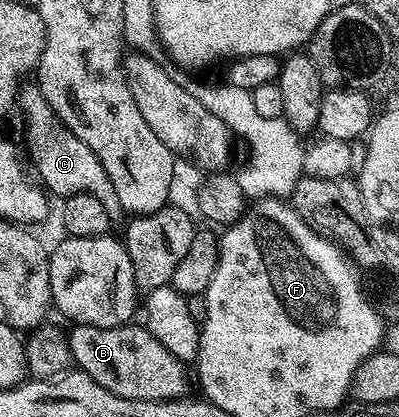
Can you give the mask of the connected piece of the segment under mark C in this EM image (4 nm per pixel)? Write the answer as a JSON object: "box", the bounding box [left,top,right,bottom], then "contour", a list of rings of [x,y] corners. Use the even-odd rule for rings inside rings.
{"box":[19,84,123,223],"contour":[[[26,84],[20,90],[19,109],[20,105],[25,112],[25,149],[37,168],[36,180],[51,193],[53,189],[54,198],[57,196],[58,199],[64,199],[76,193],[92,195],[107,211],[110,223],[117,223],[123,217],[119,195],[111,184],[111,179],[107,179],[107,171],[103,171],[103,163],[99,163],[95,151],[91,151],[91,147],[87,147],[87,143],[79,139],[79,135],[68,129],[59,119],[59,115],[55,115],[55,111],[51,111],[51,105],[47,103],[47,99],[43,99],[36,84]]]}

